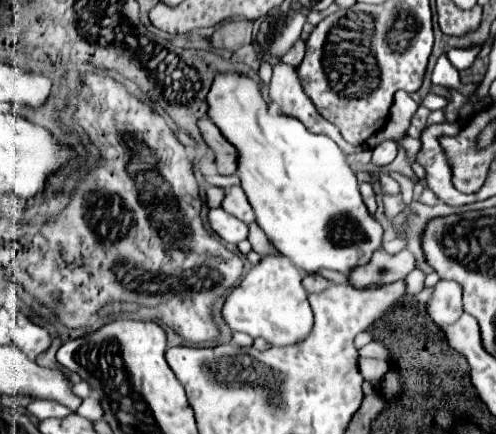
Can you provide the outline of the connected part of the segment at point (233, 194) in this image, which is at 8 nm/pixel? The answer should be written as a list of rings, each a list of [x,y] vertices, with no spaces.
[[[229,187],[229,189],[225,189],[225,197],[223,197],[221,207],[225,211],[229,211],[231,215],[235,215],[237,219],[241,219],[243,223],[247,223],[247,225],[251,221],[255,221],[253,209],[251,209],[251,205],[249,205],[249,201],[247,201],[247,197],[245,197],[245,193],[243,193],[241,187]]]

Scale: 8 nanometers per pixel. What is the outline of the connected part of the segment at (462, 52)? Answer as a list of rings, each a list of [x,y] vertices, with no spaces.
[[[473,47],[473,49],[451,49],[447,53],[447,59],[461,73],[461,71],[465,71],[465,69],[469,69],[473,65],[477,53],[479,53],[479,47]]]

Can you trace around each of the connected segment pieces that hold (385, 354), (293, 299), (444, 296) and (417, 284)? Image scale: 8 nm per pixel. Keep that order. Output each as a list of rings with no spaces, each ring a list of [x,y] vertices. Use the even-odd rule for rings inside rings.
[[[373,341],[358,350],[360,357],[379,357],[392,361],[389,350],[380,341]]]
[[[265,255],[261,261],[245,275],[245,279],[231,289],[231,293],[225,297],[221,317],[229,325],[231,331],[243,331],[251,337],[263,337],[271,345],[291,345],[297,341],[303,341],[307,333],[313,327],[313,311],[307,301],[307,291],[301,285],[301,273],[291,265],[291,261],[285,255]]]
[[[439,281],[427,301],[427,315],[439,323],[455,323],[463,315],[461,287],[453,281]]]
[[[419,269],[411,271],[407,277],[405,277],[405,289],[407,293],[417,293],[421,291],[421,285],[423,285],[423,273]]]

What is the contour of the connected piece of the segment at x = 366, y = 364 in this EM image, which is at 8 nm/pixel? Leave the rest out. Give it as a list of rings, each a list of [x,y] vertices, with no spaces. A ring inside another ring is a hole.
[[[363,359],[361,361],[361,373],[367,381],[379,381],[387,373],[387,369],[389,369],[387,361],[381,361],[381,359]]]

